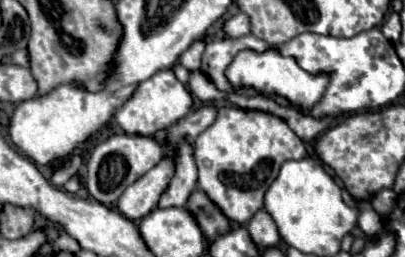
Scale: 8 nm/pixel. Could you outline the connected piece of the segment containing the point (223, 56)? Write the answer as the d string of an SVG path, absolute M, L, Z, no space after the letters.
M247 34L247 36L239 38L239 40L233 40L233 38L211 40L211 42L207 42L205 52L203 52L201 72L203 72L205 76L209 76L221 92L229 92L229 94L231 94L231 92L239 92L239 94L249 94L249 96L253 96L253 94L255 94L253 90L233 90L231 84L227 82L223 70L231 64L231 58L233 58L239 50L243 50L243 48L265 50L267 46L271 46L271 44L259 40L259 38L251 36L251 34Z

